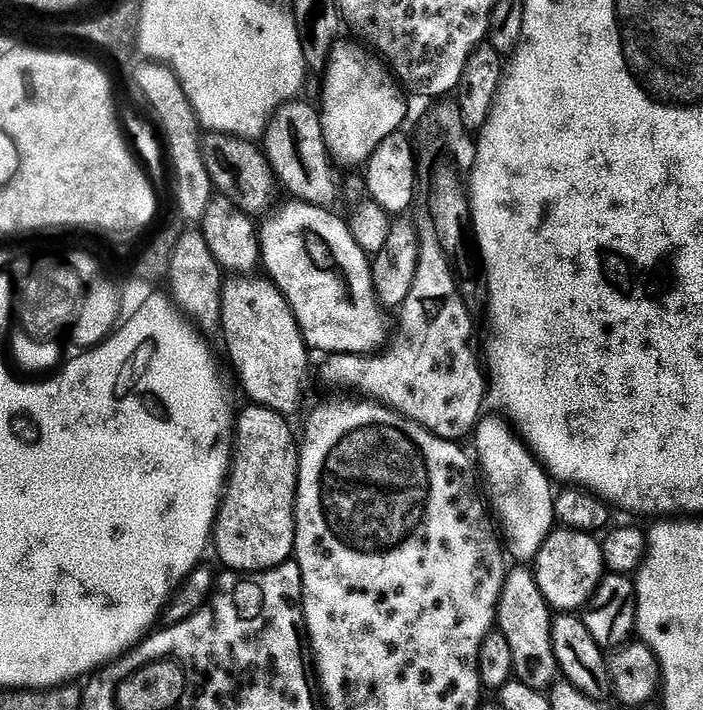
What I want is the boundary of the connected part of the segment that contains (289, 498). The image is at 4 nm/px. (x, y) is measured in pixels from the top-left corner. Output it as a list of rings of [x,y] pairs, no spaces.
[[[249,403],[247,405],[248,408],[244,408],[241,412],[238,412],[238,415],[235,417],[234,420],[234,451],[232,453],[232,463],[230,465],[230,471],[228,474],[228,482],[224,489],[224,499],[220,502],[220,512],[216,515],[216,527],[214,529],[214,552],[216,548],[216,552],[220,555],[220,560],[222,563],[225,564],[228,568],[233,568],[236,572],[268,572],[271,573],[273,570],[271,568],[276,568],[279,564],[287,565],[289,563],[290,557],[293,555],[295,546],[296,546],[296,487],[298,486],[298,478],[300,477],[300,450],[301,445],[298,443],[298,436],[292,433],[292,428],[288,423],[290,423],[289,417],[283,416],[280,412],[275,412],[274,410],[270,410],[266,406],[262,406],[261,404],[253,404]]]

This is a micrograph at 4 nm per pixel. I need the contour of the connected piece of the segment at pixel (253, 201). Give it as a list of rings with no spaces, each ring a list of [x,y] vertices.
[[[208,132],[201,142],[201,156],[213,189],[228,196],[249,216],[256,218],[259,212],[267,213],[273,207],[272,195],[278,192],[278,181],[259,143],[245,140],[242,136],[227,136],[224,132]]]

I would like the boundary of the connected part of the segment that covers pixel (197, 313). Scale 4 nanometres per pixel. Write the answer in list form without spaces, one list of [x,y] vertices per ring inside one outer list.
[[[181,231],[174,258],[170,262],[167,283],[172,284],[172,303],[197,329],[220,328],[220,296],[224,292],[224,282],[221,266],[210,252],[206,238],[197,231]]]

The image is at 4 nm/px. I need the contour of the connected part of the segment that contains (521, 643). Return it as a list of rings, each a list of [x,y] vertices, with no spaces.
[[[528,566],[507,569],[500,601],[496,607],[498,630],[510,642],[514,654],[514,676],[523,687],[551,689],[558,679],[558,667],[552,641],[553,609],[549,608],[542,590],[538,590],[535,571]]]

